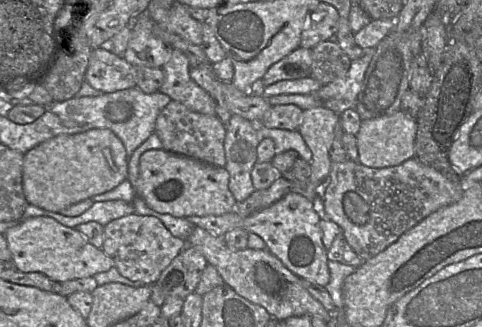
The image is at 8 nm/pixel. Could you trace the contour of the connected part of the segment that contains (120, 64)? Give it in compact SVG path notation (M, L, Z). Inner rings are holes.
M98 48L90 55L85 80L103 93L113 93L137 87L137 70L123 57Z

